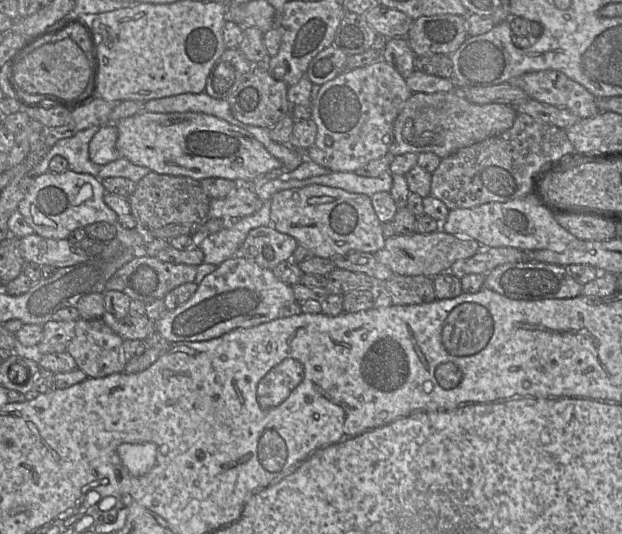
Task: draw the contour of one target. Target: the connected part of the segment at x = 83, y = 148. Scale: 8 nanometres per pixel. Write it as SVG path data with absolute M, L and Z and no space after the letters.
M93 126L79 131L72 137L57 141L27 175L36 178L41 174L49 172L51 159L55 156L62 156L67 160L71 171L98 177L101 166L90 160L89 143L100 127Z

